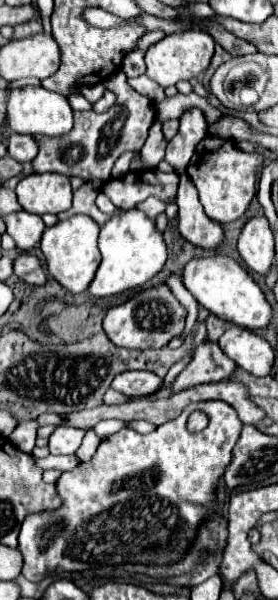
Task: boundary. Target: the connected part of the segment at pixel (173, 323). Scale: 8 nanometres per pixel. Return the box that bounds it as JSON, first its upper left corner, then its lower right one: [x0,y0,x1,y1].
[103,284,187,348]

